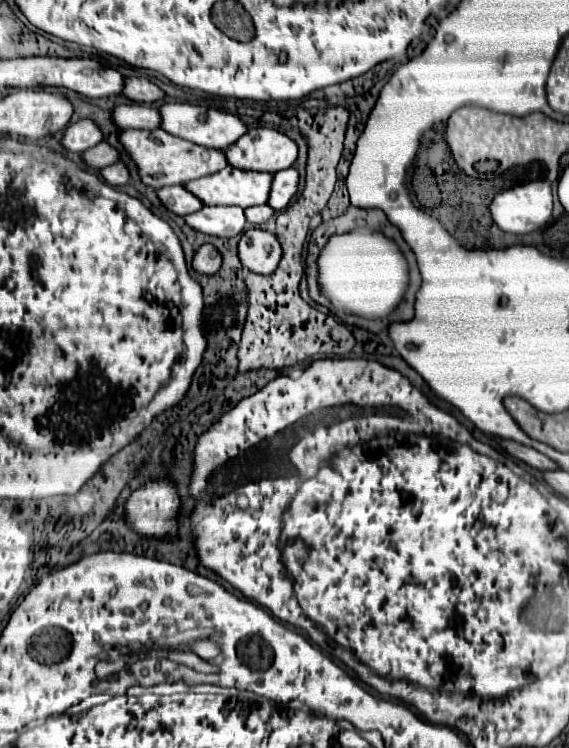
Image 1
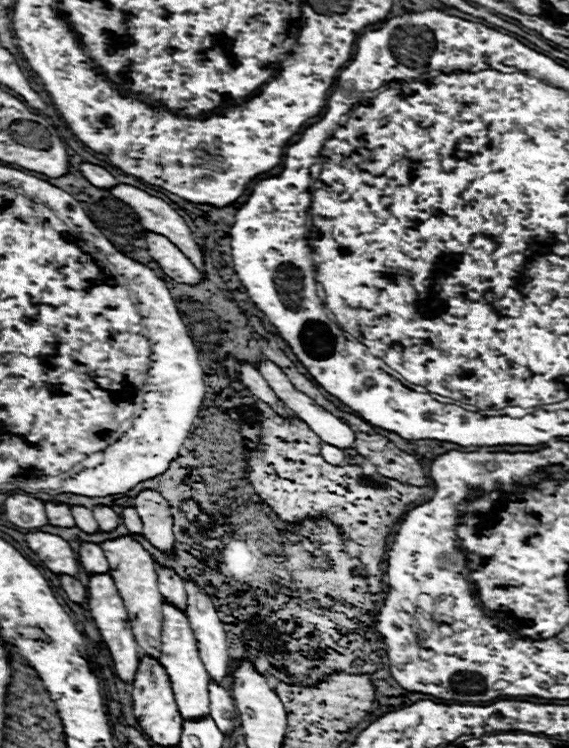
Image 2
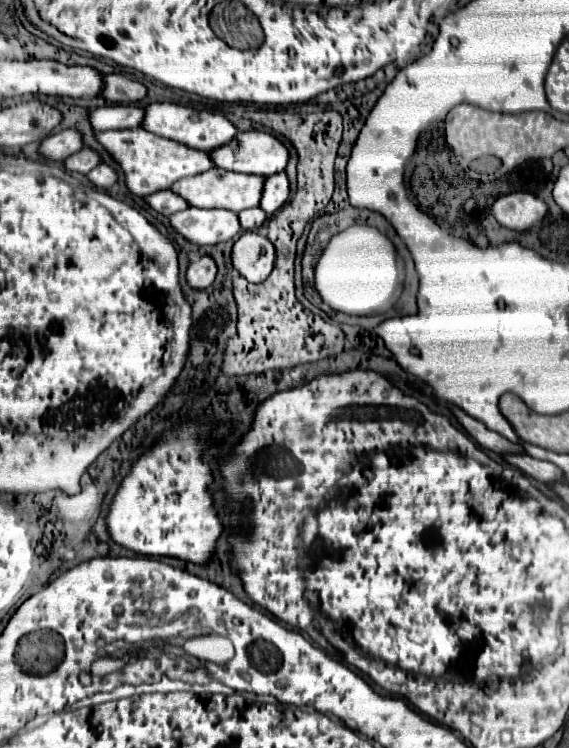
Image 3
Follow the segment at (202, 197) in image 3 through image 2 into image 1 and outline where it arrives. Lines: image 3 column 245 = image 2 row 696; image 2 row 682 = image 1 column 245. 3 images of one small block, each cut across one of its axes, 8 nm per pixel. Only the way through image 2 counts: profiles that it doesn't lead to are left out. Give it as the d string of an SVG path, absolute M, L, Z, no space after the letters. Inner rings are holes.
M226 166L216 174L198 178L194 182L182 184L190 194L194 194L206 206L222 204L222 206L258 206L268 202L272 174L254 174L234 170Z

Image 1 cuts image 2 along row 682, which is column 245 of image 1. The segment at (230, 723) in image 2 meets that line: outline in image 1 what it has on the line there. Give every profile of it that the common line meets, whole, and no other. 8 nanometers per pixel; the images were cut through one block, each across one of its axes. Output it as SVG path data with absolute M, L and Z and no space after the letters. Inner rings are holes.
M262 204L262 206L246 208L244 214L246 214L246 220L248 220L252 226L262 226L264 222L268 222L268 220L274 216L274 210L270 210L268 204Z

